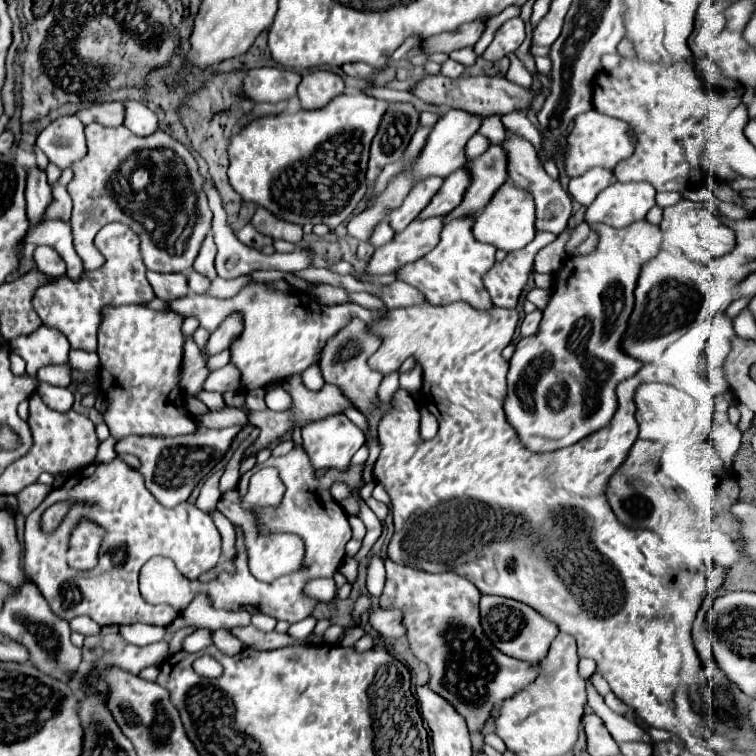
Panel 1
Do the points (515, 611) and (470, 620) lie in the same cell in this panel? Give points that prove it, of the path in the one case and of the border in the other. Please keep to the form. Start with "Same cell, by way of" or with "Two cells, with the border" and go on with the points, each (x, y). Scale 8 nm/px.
Two cells, with the border (482, 595), (479, 608), (483, 632), (503, 654), (510, 656)

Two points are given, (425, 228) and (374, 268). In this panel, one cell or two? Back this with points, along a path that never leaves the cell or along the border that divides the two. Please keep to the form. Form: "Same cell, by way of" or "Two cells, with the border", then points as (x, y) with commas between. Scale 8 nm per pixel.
Same cell, by way of (419, 241), (392, 252), (385, 263)

